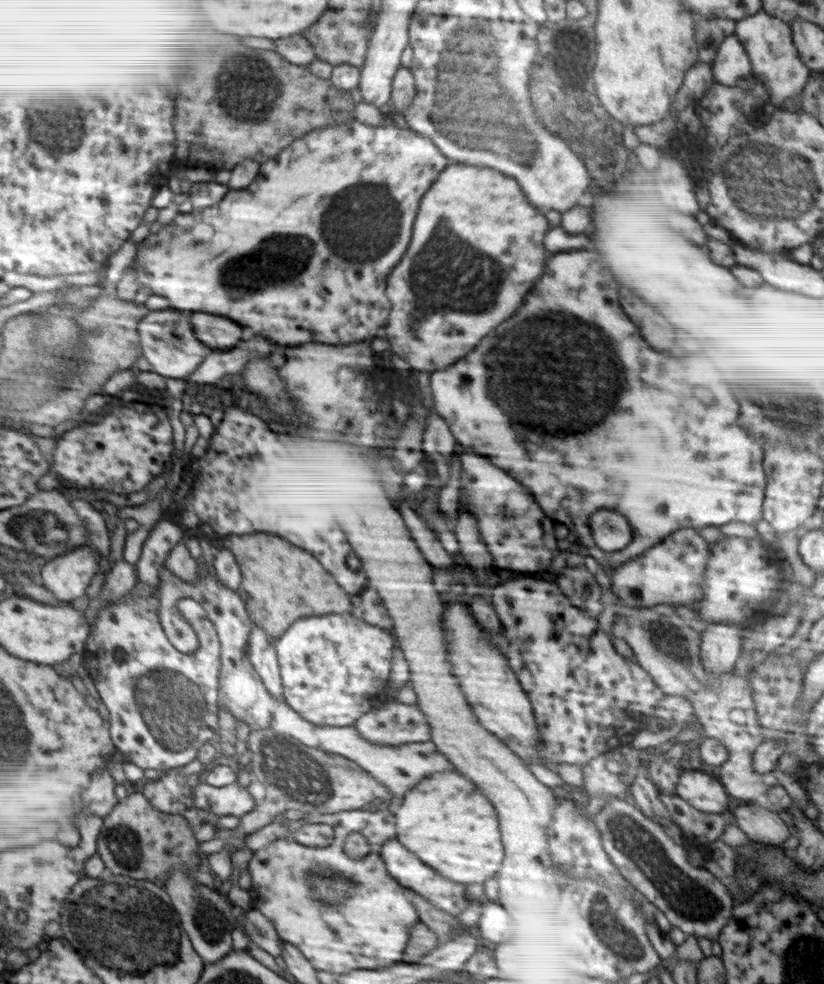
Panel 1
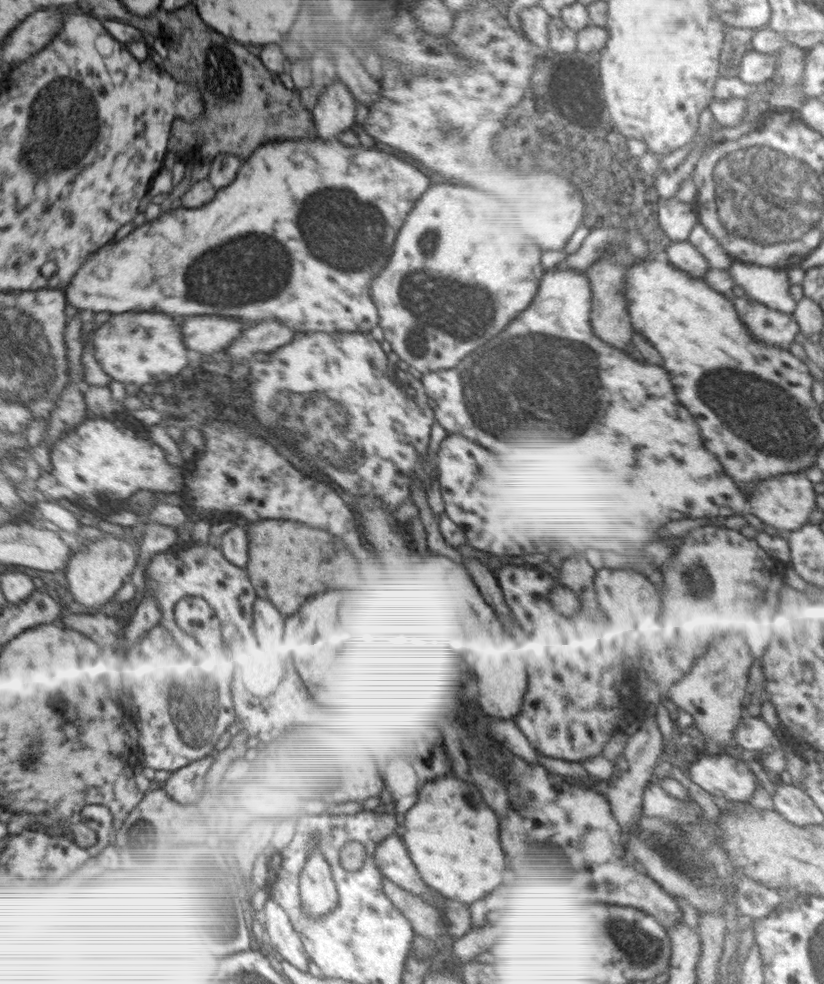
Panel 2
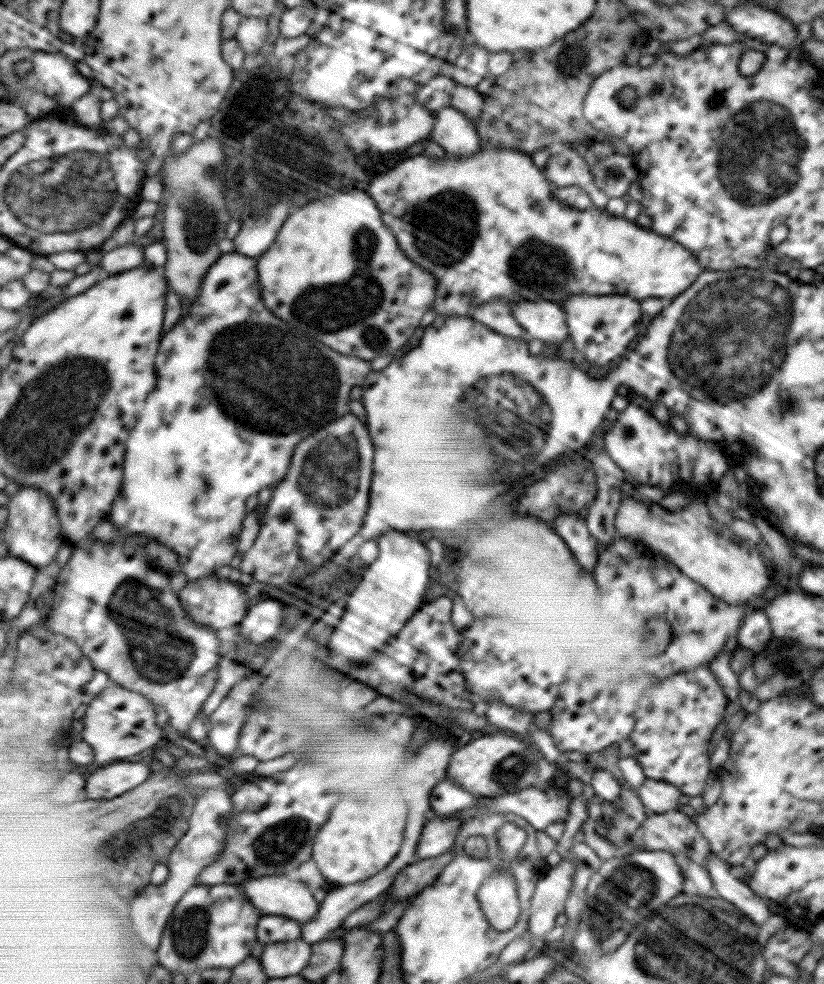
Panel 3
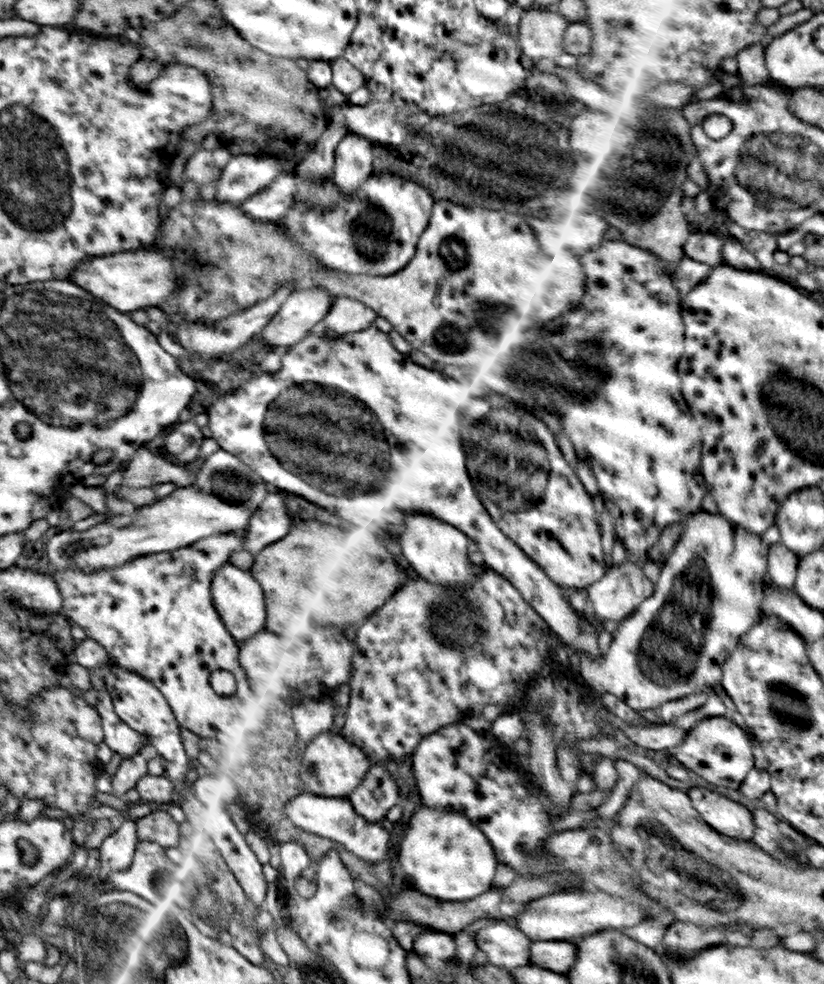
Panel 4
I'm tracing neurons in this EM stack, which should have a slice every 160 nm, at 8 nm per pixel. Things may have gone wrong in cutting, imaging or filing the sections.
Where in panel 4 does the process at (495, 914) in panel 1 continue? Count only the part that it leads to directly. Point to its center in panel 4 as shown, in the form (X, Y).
(559, 957)

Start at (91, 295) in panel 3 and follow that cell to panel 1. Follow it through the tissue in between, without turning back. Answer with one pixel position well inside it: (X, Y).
(782, 398)

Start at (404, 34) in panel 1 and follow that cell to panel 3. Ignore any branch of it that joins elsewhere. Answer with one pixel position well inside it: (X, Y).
(454, 132)

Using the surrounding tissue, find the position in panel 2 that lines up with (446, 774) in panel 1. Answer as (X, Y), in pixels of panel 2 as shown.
(448, 767)

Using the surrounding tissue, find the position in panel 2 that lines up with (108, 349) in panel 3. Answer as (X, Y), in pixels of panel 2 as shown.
(713, 371)

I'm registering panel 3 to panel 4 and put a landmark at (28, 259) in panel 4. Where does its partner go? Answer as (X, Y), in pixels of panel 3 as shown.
(763, 247)

